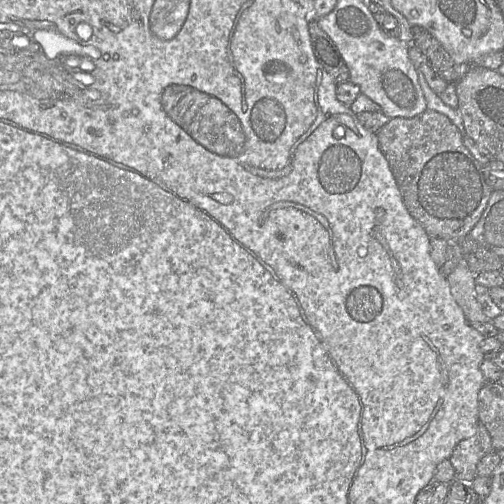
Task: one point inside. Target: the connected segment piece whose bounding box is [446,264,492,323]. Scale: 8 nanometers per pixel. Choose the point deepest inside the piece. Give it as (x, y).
(461, 280)

